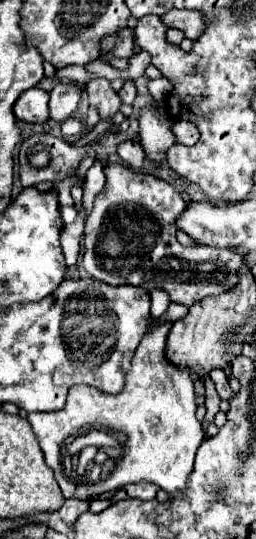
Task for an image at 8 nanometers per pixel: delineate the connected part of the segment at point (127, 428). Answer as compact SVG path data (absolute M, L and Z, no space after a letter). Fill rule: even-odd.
M150 320L148 332L144 334L136 350L136 356L132 358L132 368L128 376L124 376L122 392L104 394L98 392L96 388L72 386L68 392L68 402L62 410L28 414L32 430L40 440L46 464L54 470L54 476L62 488L64 498L80 498L84 502L90 502L100 494L118 490L130 482L140 482L140 480L154 482L168 494L186 488L190 474L194 470L196 450L204 440L204 432L194 416L196 402L194 402L194 382L190 378L190 372L186 368L170 364L164 356L164 346L170 326L172 322L160 324L158 320ZM92 424L116 430L126 438L122 444L122 458L106 478L98 480L98 484L68 482L68 476L64 474L62 468L62 454L60 454L62 442L78 428Z

